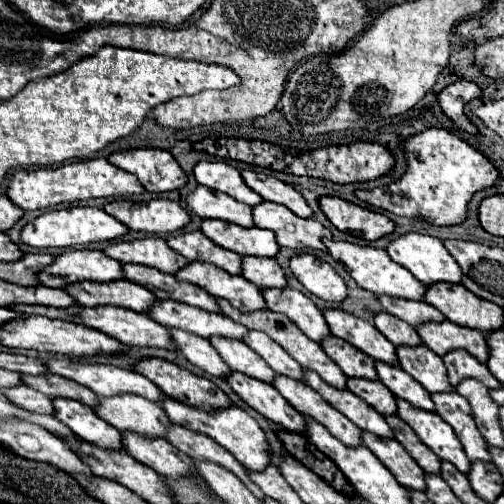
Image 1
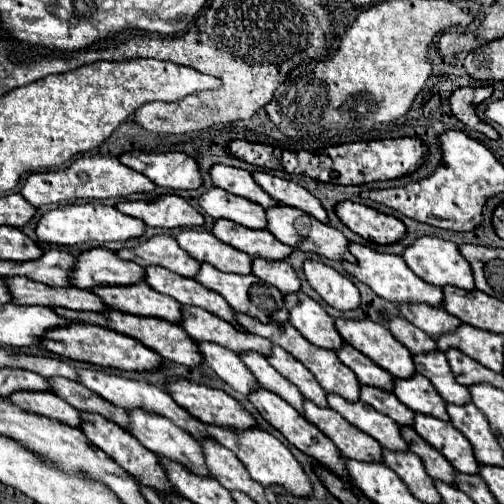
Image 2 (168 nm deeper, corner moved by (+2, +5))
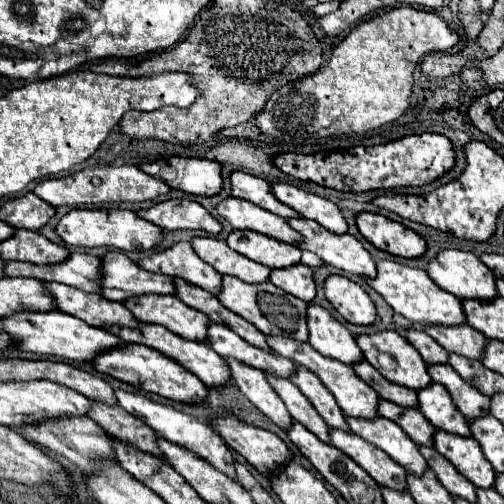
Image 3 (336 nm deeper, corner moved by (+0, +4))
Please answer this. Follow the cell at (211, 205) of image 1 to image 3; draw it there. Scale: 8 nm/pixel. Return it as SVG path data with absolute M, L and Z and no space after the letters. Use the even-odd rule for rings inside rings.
M227 197L217 205L217 213L225 217L235 229L249 229L285 243L299 241L299 233L295 233L285 219L281 219L279 215L273 215L271 211L265 211L263 207L247 199Z

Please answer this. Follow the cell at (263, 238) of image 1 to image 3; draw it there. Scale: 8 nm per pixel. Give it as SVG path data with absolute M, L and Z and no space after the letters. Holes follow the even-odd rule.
M231 231L227 237L227 245L247 259L267 265L271 269L291 267L301 261L301 251L295 249L295 245L253 231Z

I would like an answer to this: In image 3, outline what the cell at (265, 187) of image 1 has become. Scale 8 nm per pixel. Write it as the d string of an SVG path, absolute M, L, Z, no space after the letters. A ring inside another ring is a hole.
M277 181L277 183L269 183L269 185L271 185L273 195L281 203L285 203L291 209L295 209L297 213L301 213L301 217L313 219L333 233L345 233L347 231L347 223L345 223L339 207L333 205L331 201L317 197L313 193L307 193L301 187L295 187L289 183Z

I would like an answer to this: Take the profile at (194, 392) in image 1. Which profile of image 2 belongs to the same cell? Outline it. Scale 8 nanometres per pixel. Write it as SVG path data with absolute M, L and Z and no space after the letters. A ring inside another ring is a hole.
M177 380L167 386L173 400L179 406L183 406L191 416L199 418L205 424L215 424L235 430L247 430L251 426L257 428L255 418L223 390L207 388L191 380Z

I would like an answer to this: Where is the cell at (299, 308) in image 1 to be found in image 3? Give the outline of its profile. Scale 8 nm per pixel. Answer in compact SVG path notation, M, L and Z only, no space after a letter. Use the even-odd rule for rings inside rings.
M315 303L307 305L307 327L309 327L309 343L321 355L343 361L347 365L353 365L355 361L363 359L363 353L357 347L353 335L323 307Z

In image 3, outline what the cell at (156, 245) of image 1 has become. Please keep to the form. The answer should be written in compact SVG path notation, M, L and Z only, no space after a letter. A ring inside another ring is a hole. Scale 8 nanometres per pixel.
M179 241L169 249L157 251L151 257L145 257L137 263L147 271L165 273L169 277L181 277L191 285L197 285L213 295L219 293L221 275L211 265L201 261L197 253L191 249L191 243L187 241Z

